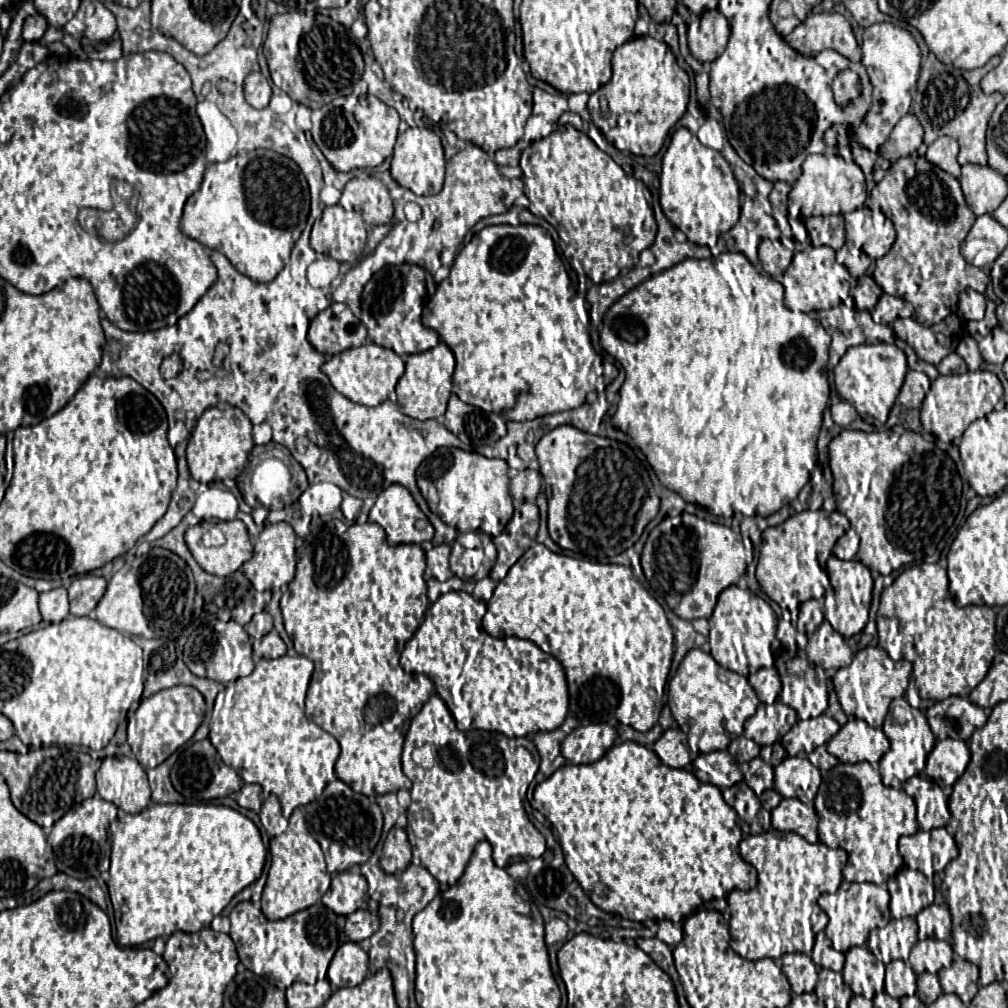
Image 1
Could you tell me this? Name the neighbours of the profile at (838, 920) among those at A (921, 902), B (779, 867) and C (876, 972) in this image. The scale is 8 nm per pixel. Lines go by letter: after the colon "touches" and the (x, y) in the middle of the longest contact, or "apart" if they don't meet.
A: touches (889, 900)
B: touches (822, 908)
C: touches (855, 946)

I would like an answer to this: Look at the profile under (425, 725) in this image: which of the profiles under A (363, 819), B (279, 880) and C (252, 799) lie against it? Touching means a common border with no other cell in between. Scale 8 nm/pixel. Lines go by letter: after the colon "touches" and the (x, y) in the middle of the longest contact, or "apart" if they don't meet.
A: apart
B: apart
C: apart

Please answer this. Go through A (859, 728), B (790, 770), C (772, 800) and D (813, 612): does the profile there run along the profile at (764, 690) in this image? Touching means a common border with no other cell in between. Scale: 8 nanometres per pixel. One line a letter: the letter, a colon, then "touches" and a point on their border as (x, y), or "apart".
A: apart
B: apart
C: apart
D: apart

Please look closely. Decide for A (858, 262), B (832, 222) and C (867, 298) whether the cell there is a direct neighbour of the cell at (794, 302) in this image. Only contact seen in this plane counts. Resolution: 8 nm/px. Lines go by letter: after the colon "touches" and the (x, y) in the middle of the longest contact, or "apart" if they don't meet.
A: touches (843, 265)
B: touches (824, 245)
C: touches (849, 292)

